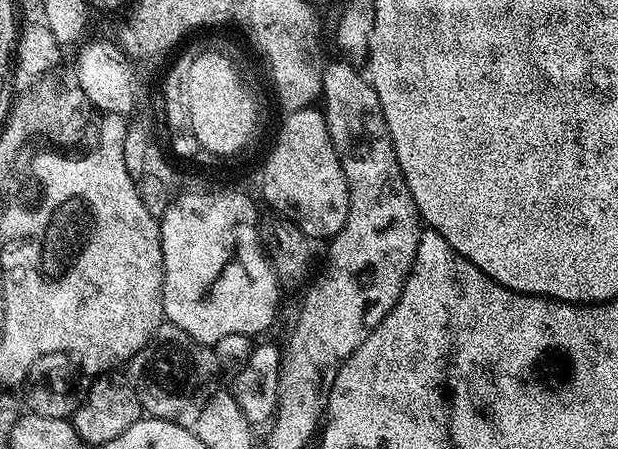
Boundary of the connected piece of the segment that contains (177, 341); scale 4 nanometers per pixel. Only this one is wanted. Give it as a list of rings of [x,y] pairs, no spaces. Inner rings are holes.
[[[170,323],[158,325],[145,347],[137,351],[125,366],[125,380],[137,395],[140,410],[146,416],[156,417],[162,421],[168,421],[174,425],[180,425],[191,429],[196,423],[205,403],[216,392],[215,376],[220,376],[221,370],[215,358],[214,348],[210,345],[202,345],[197,339],[193,339],[181,327]]]

